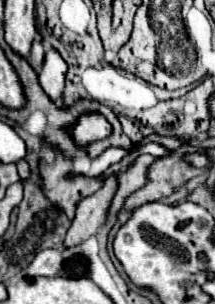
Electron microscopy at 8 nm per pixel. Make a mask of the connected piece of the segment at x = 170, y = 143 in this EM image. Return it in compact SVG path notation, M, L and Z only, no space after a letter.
M152 134L150 136L145 137L140 142L140 145L143 146L149 142L158 143L159 145L172 151L177 150L183 144L180 140L178 140L178 138L174 138L173 136L166 137L166 136L160 136L158 134Z

